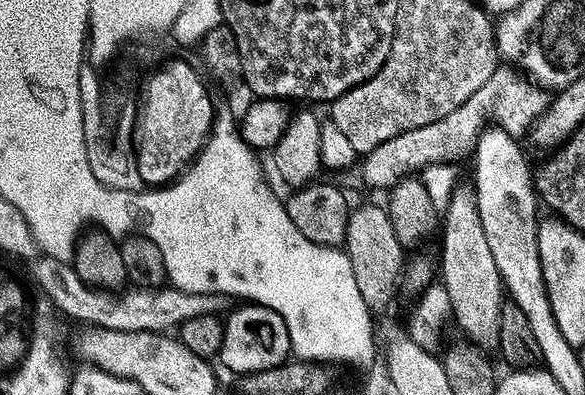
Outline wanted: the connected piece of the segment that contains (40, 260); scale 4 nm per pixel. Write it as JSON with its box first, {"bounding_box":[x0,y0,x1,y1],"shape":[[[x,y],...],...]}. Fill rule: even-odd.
{"bounding_box":[30,254,233,333],"shape":[[[40,254],[30,260],[31,275],[35,278],[34,286],[50,299],[60,316],[68,315],[76,319],[76,324],[91,327],[104,327],[118,331],[153,331],[167,333],[178,328],[180,324],[202,314],[222,316],[230,312],[233,307],[230,294],[217,293],[189,293],[178,291],[170,285],[158,289],[131,289],[120,293],[115,289],[91,287],[81,277],[77,277],[74,266],[70,262],[54,259],[52,255]]]}

